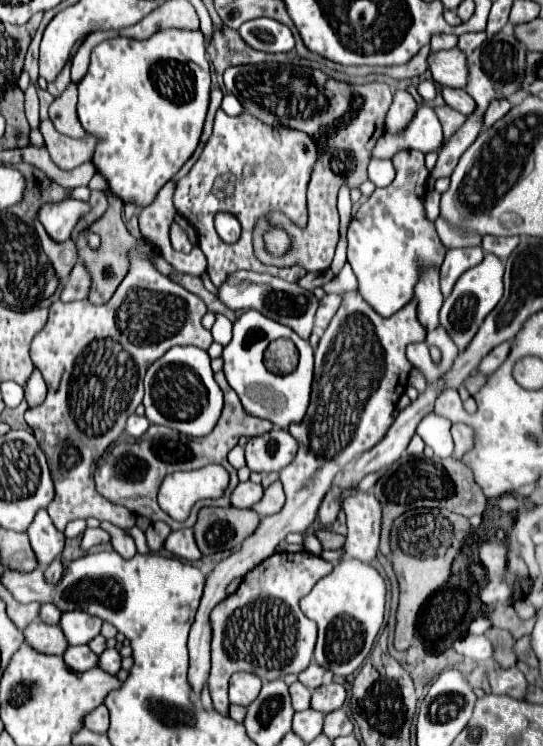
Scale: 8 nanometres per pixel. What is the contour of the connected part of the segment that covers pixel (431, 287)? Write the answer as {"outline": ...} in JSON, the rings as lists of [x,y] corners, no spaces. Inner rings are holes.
{"outline":[[[429,268],[419,284],[415,286],[415,298],[417,298],[417,318],[425,332],[431,332],[433,328],[439,328],[439,310],[443,304],[443,296],[439,290],[439,270]]]}

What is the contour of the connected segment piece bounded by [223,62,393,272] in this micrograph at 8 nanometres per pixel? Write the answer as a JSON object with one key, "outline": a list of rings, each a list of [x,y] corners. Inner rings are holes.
{"outline":[[[277,62],[231,66],[231,68],[225,70],[223,80],[225,80],[227,92],[237,96],[237,100],[243,104],[245,112],[257,116],[259,120],[263,120],[265,124],[271,124],[271,126],[283,124],[283,126],[303,130],[303,132],[307,132],[309,136],[313,136],[317,140],[319,160],[317,160],[317,166],[315,166],[315,170],[311,174],[311,182],[309,182],[309,190],[307,190],[309,224],[307,224],[305,230],[291,226],[293,250],[287,256],[275,258],[275,262],[281,262],[281,266],[301,264],[309,272],[327,270],[331,266],[335,246],[339,241],[340,218],[337,209],[339,188],[343,184],[347,184],[347,182],[349,182],[349,188],[359,188],[367,180],[367,166],[371,162],[373,148],[377,144],[377,138],[385,132],[385,116],[387,116],[391,100],[393,100],[391,88],[385,82],[369,82],[369,84],[355,84],[353,86],[353,84],[329,78],[325,72],[321,72],[317,68],[295,66],[295,64],[277,64]],[[349,108],[357,108],[357,112],[353,112],[353,120],[349,120],[349,116],[347,116]]]}

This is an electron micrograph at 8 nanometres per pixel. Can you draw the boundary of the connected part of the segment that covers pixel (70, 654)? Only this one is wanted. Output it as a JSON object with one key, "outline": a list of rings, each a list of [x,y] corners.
{"outline":[[[69,646],[67,652],[63,654],[65,664],[73,670],[73,672],[85,672],[97,666],[99,656],[89,648],[89,646]]]}

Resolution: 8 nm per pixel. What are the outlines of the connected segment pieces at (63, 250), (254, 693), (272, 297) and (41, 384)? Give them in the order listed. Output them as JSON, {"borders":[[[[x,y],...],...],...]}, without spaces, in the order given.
{"borders":[[[[35,220],[33,225],[39,237],[41,248],[49,256],[49,260],[51,260],[57,276],[61,278],[61,282],[65,282],[69,278],[69,272],[73,270],[73,264],[79,258],[73,240],[65,240],[65,244],[57,244],[55,240],[49,240],[49,235],[38,220]]],[[[237,672],[231,676],[229,682],[229,702],[249,706],[253,698],[259,696],[261,680],[259,676],[253,676],[251,672]]],[[[247,270],[233,272],[227,278],[227,282],[219,288],[219,300],[225,306],[229,306],[231,310],[257,310],[257,312],[265,314],[267,318],[289,326],[303,340],[309,340],[309,336],[311,336],[313,320],[315,320],[315,312],[317,312],[317,304],[319,304],[319,298],[311,290],[301,288],[299,284],[285,282],[271,274],[257,274],[257,272],[247,272]]],[[[33,370],[31,378],[29,378],[27,386],[25,386],[25,400],[29,402],[29,406],[39,406],[45,400],[45,394],[47,394],[45,380],[43,380],[39,370]]]]}

